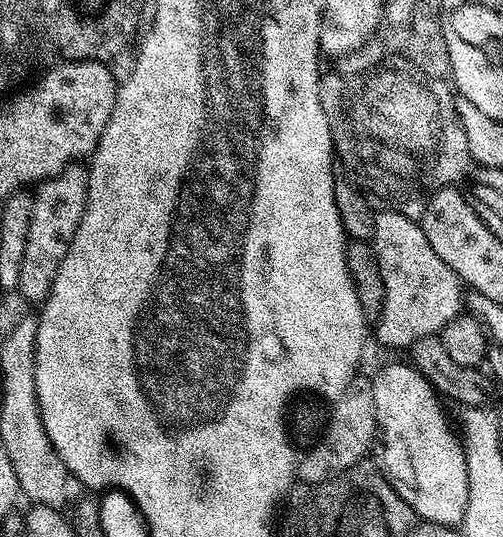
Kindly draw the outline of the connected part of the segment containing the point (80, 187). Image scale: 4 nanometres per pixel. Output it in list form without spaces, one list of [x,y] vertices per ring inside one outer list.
[[[75,161],[33,192],[32,225],[28,229],[28,245],[24,248],[24,265],[20,265],[17,289],[17,294],[23,295],[30,303],[38,305],[49,297],[56,273],[64,261],[64,253],[68,253],[68,245],[84,217],[88,197],[86,172],[87,168],[81,162]]]

